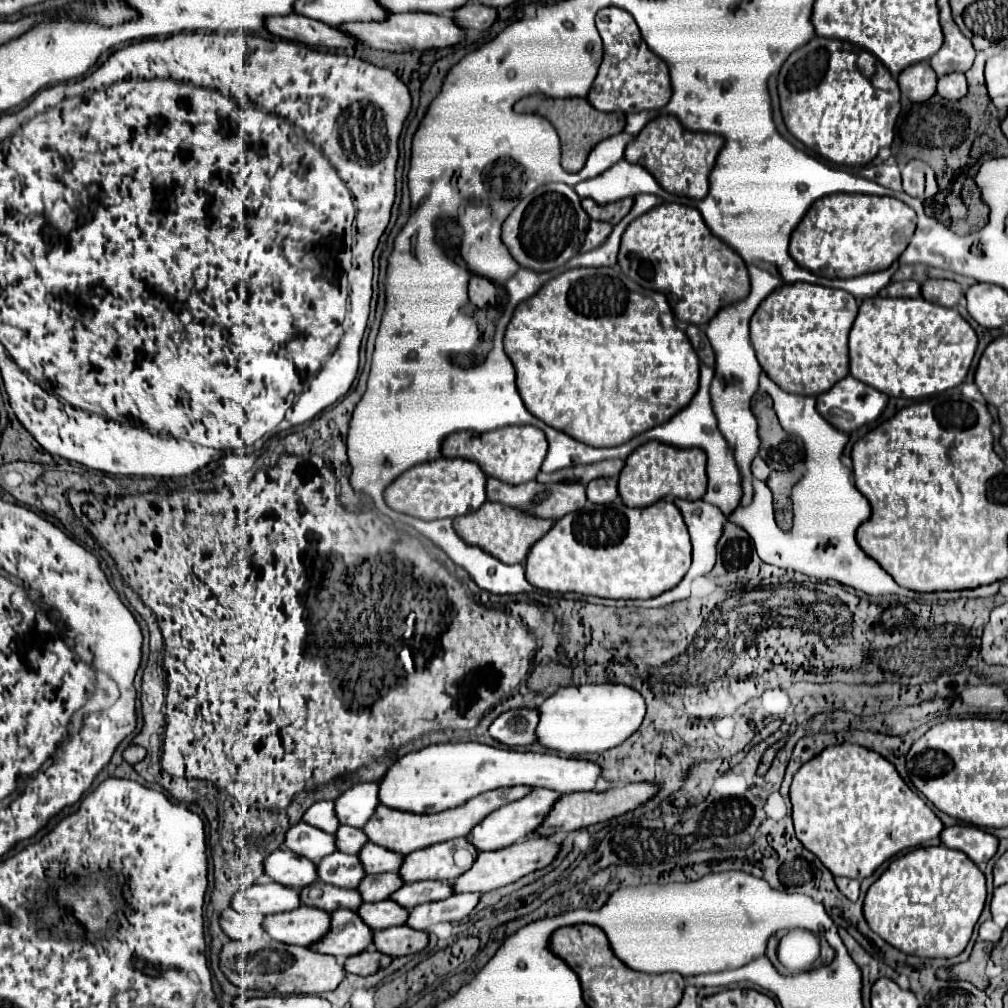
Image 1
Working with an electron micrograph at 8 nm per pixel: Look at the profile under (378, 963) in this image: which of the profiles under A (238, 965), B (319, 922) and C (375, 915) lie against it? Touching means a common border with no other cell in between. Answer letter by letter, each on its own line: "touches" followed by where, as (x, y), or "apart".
A: touches (343, 966)
B: apart
C: apart

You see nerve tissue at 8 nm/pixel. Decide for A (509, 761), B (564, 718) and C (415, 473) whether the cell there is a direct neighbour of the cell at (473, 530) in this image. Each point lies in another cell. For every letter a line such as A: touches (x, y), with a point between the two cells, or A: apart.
A: apart
B: apart
C: touches (471, 511)

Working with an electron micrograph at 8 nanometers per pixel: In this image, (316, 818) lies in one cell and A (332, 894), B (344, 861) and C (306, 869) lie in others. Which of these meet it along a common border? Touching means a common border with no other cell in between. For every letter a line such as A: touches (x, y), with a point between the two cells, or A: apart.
A: apart
B: apart
C: apart

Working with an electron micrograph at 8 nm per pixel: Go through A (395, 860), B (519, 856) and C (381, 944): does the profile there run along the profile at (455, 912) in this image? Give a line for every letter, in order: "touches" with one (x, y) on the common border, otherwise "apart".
A: apart
B: touches (467, 892)
C: touches (414, 928)

